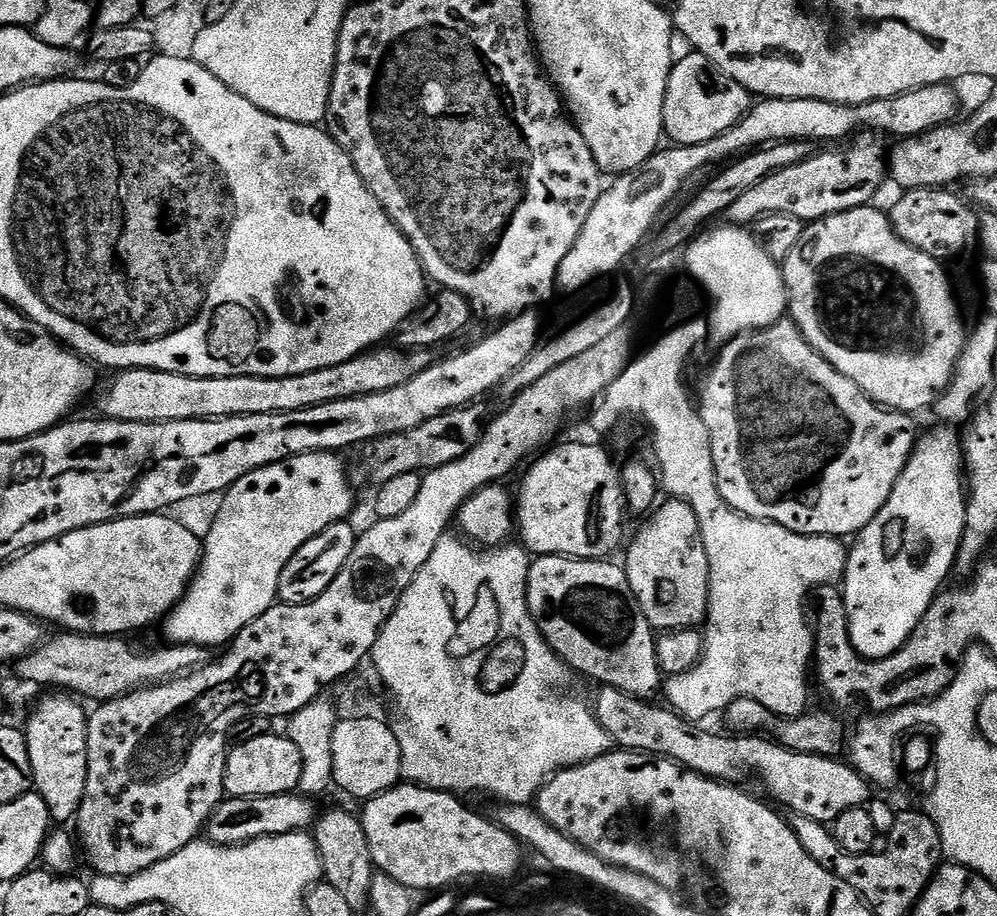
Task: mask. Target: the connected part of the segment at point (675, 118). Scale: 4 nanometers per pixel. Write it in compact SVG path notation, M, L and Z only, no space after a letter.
M695 50L689 53L689 56L684 56L681 60L679 57L673 63L672 73L666 82L664 136L672 139L669 141L676 146L694 146L710 142L710 138L718 138L718 134L737 124L754 103L752 93L731 80L718 66L714 66L710 58Z

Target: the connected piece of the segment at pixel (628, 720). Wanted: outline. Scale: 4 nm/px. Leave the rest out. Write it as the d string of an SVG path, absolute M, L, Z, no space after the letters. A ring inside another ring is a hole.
M600 686L595 689L596 704L594 700L594 711L598 722L604 728L605 737L612 740L613 745L629 752L647 752L653 756L664 756L668 760L675 760L684 768L691 772L697 772L703 776L709 776L712 780L721 782L744 782L751 776L757 776L760 784L777 800L775 803L781 809L788 808L791 814L802 814L806 818L814 818L814 822L831 825L833 820L838 818L838 814L846 814L846 810L851 808L863 808L870 799L870 785L851 763L840 761L840 758L831 756L815 756L809 752L792 752L788 748L783 748L771 738L763 735L752 736L753 734L727 734L728 736L715 736L712 732L707 732L704 726L697 726L693 721L685 720L684 717L667 707L655 708L652 702L644 698L637 698L628 695L627 692L617 688Z

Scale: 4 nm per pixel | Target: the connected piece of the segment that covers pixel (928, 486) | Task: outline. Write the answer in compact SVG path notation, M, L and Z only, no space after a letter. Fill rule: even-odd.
M940 426L944 428L936 428L933 432L928 432L919 437L916 447L912 449L912 456L908 459L907 466L902 470L902 474L898 478L898 482L894 486L894 490L890 494L890 498L886 502L886 506L882 506L882 510L878 510L876 517L863 528L855 537L854 543L851 545L850 551L846 556L844 565L844 579L842 581L842 591L844 593L844 609L846 610L846 618L848 619L848 633L850 634L850 642L854 646L854 650L866 660L881 660L887 656L893 656L912 635L912 631L920 624L920 619L926 614L926 610L932 601L936 599L938 593L945 587L944 579L956 568L956 555L960 552L960 543L964 537L964 527L966 526L966 480L962 475L964 472L964 457L962 455L962 440L955 432L955 427Z

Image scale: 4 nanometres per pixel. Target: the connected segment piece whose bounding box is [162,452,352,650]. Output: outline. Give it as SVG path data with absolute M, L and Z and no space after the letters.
M307 452L301 456L291 456L288 460L270 466L262 466L258 470L238 478L238 482L234 482L232 487L223 493L221 500L224 501L221 502L220 509L217 510L216 517L213 518L212 525L208 528L208 537L206 535L203 537L200 566L196 569L196 575L192 577L192 583L188 585L188 592L162 620L165 641L173 644L196 644L200 648L209 650L215 649L215 644L227 645L235 640L236 635L243 628L250 626L250 622L254 622L254 618L266 614L266 610L270 610L272 605L277 603L278 578L282 574L282 570L286 570L286 562L290 562L290 558L294 558L294 554L298 554L298 550L302 546L306 546L306 542L310 542L310 538L322 534L322 530L326 530L326 526L349 519L348 515L352 512L352 484L348 481L348 472L344 469L344 464L340 459L341 457L334 452Z

